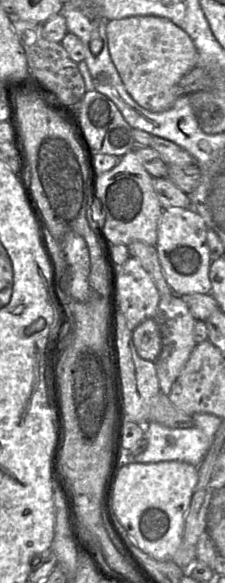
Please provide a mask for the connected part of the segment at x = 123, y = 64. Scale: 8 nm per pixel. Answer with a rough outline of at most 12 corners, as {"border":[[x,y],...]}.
{"border":[[167,18],[110,20],[111,60],[129,95],[169,109],[199,61]]}

